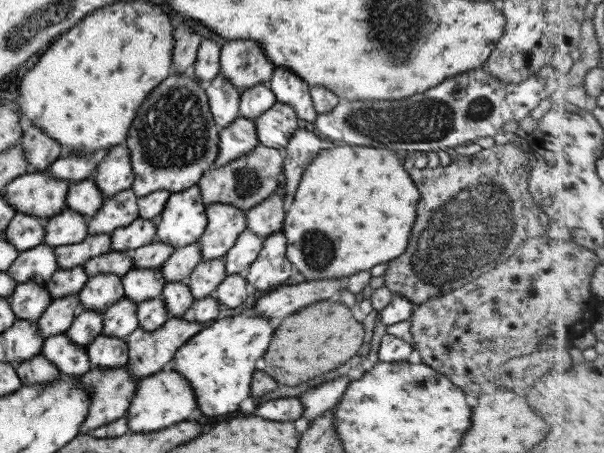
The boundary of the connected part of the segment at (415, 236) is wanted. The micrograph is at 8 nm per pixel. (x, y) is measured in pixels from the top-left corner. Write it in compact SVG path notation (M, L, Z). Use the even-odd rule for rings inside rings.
M504 143L482 149L474 156L453 153L446 166L420 170L412 168L408 174L420 192L420 200L416 204L416 222L412 226L406 252L387 262L382 275L383 286L414 304L423 303L427 298L464 286L489 268L504 262L523 241L545 236L550 220L539 210L527 189L531 163L532 158L522 149Z

